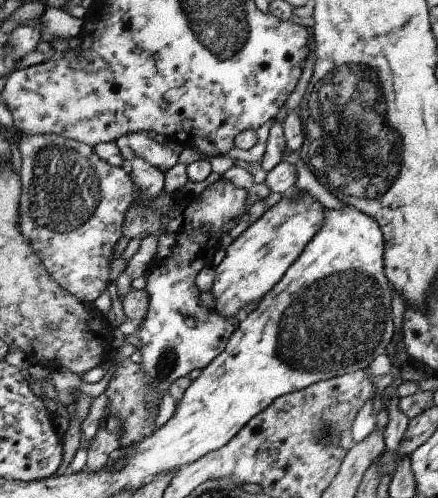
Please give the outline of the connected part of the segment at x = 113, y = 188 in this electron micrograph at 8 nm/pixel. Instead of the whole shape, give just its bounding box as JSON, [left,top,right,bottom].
[18,134,131,303]

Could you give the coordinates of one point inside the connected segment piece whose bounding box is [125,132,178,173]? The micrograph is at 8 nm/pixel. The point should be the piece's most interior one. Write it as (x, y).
(160, 156)

